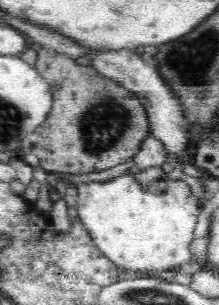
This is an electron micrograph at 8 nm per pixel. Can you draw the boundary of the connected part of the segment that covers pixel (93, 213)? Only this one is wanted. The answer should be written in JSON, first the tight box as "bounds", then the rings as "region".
{"bounds":[75,169,201,275],"region":[[[129,169],[109,181],[88,181],[75,187],[78,215],[92,231],[100,250],[120,271],[162,275],[196,257],[190,252],[189,245],[201,206],[184,179],[167,180],[165,189],[152,192],[141,187]]]}

